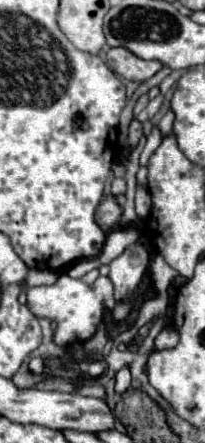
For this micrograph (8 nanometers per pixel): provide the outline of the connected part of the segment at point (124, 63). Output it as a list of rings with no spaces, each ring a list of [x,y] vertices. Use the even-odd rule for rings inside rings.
[[[124,47],[110,49],[106,63],[108,63],[108,67],[114,73],[122,75],[128,81],[138,81],[138,83],[150,79],[152,75],[156,75],[162,69],[162,63],[160,61],[144,61],[144,59],[132,55]]]

